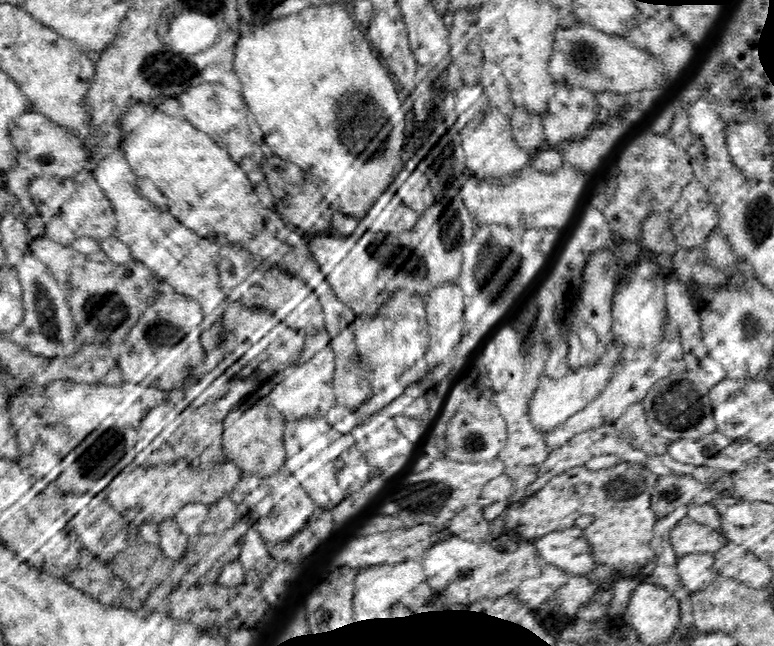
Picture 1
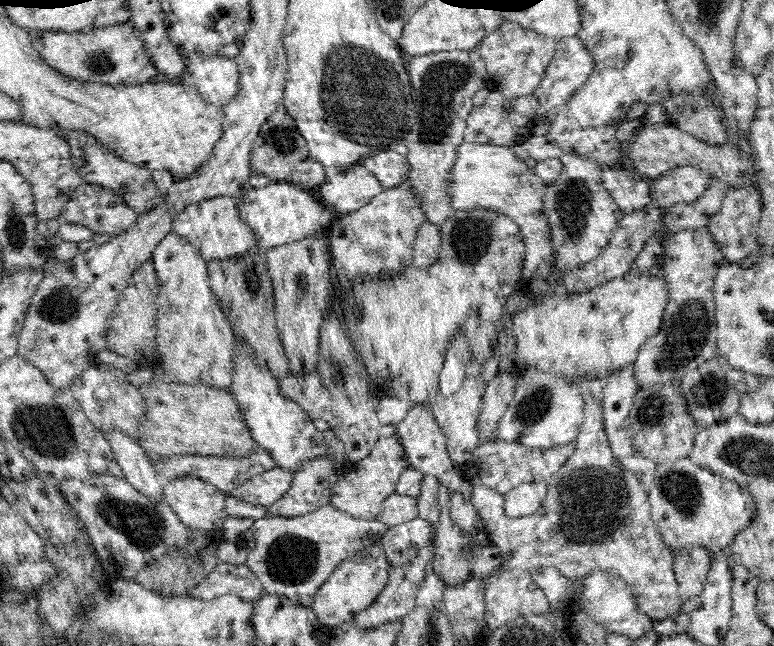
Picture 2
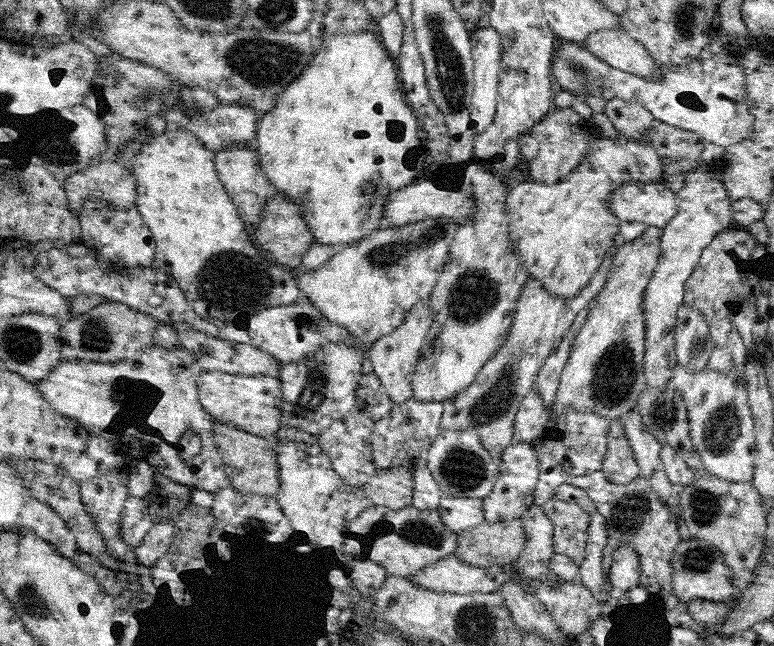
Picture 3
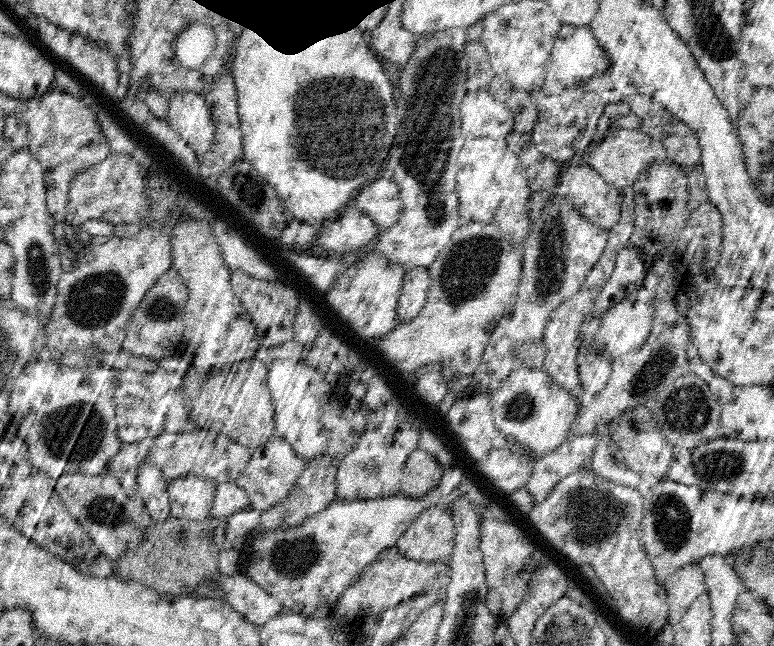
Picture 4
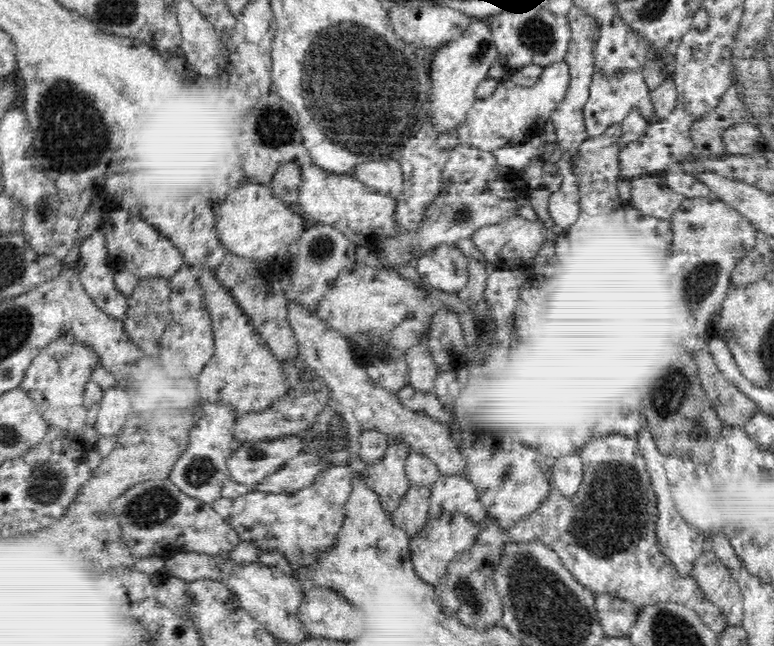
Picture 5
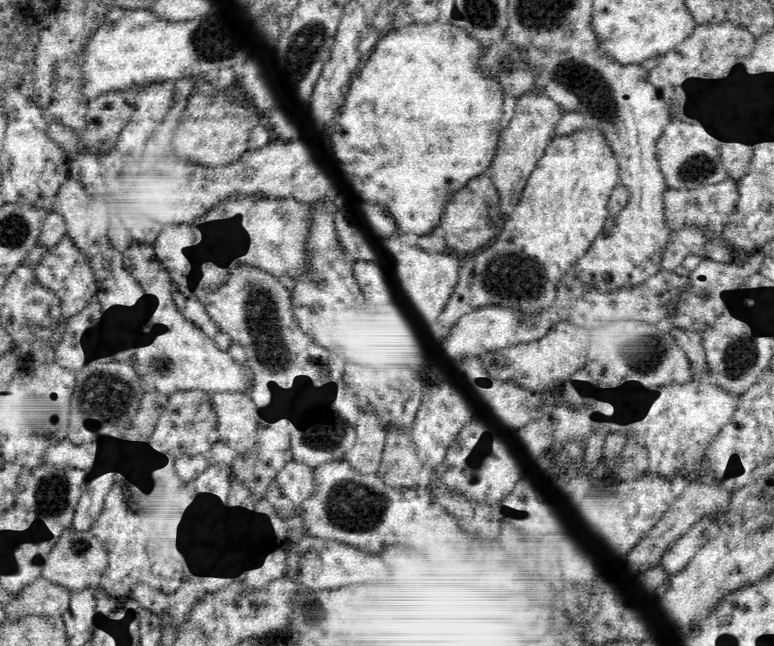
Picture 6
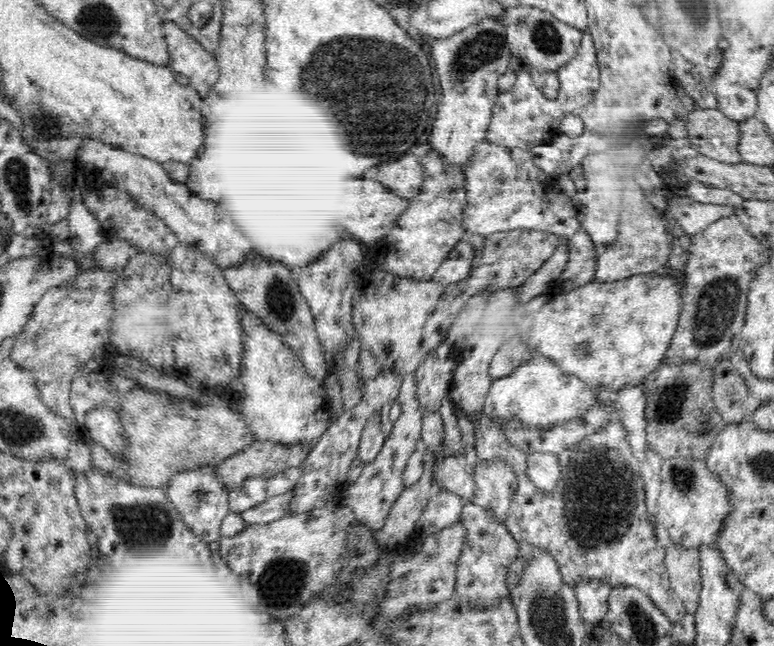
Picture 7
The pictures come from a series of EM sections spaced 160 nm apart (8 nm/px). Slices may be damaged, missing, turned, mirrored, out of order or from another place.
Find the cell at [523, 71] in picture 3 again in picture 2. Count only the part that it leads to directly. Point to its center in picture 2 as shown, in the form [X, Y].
[517, 59]

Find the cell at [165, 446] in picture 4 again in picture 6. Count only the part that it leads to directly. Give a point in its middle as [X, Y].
[626, 512]

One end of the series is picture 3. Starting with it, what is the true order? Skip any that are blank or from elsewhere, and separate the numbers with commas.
3, 6, 1, 4, 2, 7, 5

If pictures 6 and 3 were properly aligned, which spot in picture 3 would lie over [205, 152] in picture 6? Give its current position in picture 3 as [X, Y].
[587, 162]

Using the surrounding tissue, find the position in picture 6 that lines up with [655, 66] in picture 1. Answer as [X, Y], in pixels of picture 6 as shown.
[152, 46]

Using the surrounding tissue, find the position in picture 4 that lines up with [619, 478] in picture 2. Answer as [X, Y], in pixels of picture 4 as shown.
[610, 488]

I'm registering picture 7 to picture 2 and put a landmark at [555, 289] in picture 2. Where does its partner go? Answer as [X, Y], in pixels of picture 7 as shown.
[572, 289]

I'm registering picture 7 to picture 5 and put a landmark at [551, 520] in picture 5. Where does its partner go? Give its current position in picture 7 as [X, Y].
[543, 511]

